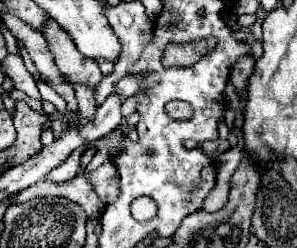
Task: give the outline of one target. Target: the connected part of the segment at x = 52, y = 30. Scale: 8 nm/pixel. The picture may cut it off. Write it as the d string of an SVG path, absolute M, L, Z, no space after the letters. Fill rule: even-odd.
M47 18L47 26L43 26L43 36L47 40L49 50L53 52L55 64L59 66L59 70L63 70L63 76L67 76L69 82L79 82L89 88L97 88L103 78L97 62L83 58L83 54L75 50L71 36L53 18Z

